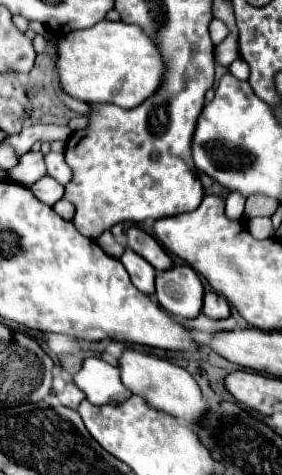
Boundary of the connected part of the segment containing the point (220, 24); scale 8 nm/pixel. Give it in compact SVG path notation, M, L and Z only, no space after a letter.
M212 19L212 23L210 23L210 37L212 37L214 45L218 45L228 33L230 33L230 29L226 27L224 21L220 21L220 19Z

